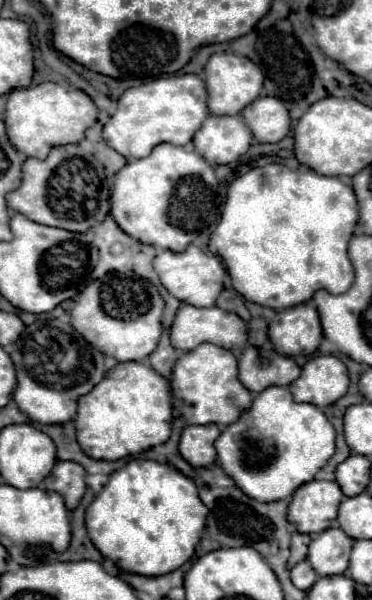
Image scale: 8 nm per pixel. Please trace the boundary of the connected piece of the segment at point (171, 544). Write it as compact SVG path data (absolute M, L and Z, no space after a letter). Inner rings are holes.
M133 459L119 471L111 473L109 483L95 497L95 501L87 507L85 523L87 531L91 531L93 545L101 551L103 557L111 559L119 569L139 575L165 575L187 563L205 529L207 507L197 495L195 483L177 471L173 465L149 461L149 459Z

